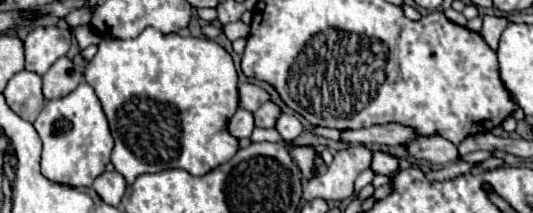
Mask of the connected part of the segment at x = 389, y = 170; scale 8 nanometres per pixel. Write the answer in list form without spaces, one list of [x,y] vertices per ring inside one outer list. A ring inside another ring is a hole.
[[[375,151],[373,153],[373,163],[371,163],[371,169],[373,173],[377,175],[389,175],[393,177],[399,169],[399,161],[387,153],[381,153],[381,151]]]

